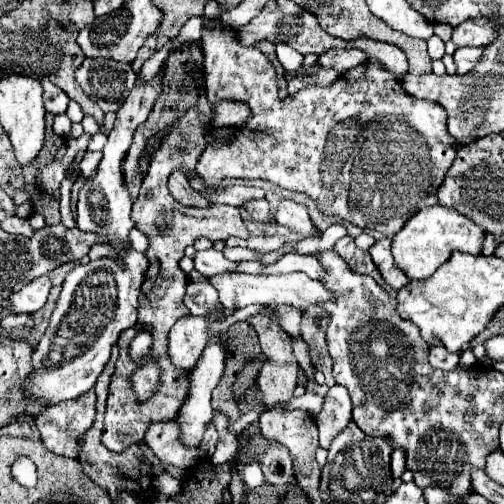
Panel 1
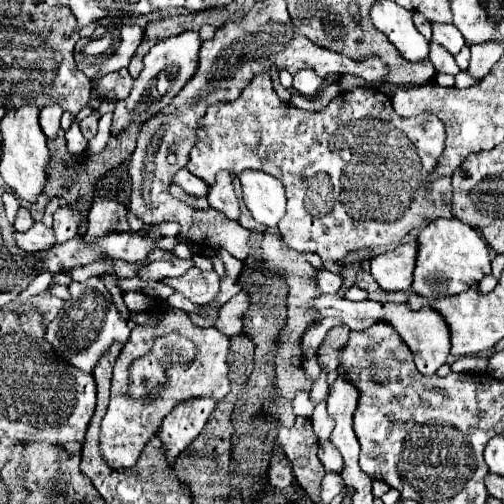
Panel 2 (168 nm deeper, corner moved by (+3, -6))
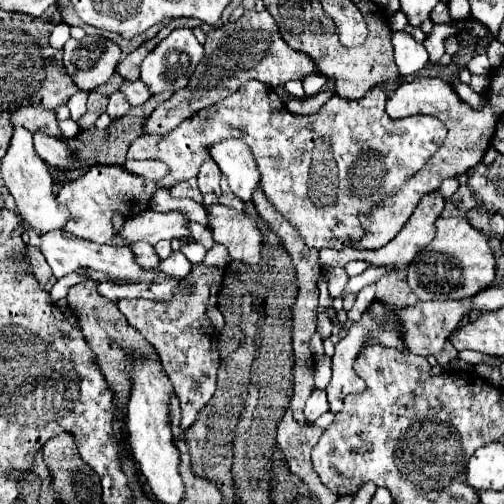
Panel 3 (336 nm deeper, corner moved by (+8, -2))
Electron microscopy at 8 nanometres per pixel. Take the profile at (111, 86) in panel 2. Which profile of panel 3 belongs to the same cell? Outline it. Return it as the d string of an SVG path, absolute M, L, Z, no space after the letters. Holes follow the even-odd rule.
M122 81L120 93L126 97L130 105L142 105L150 97L150 91L142 81Z

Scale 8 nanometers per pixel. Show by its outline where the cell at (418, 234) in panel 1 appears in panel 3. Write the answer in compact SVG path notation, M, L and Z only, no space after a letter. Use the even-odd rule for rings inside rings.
M438 217L436 237L408 267L408 285L420 301L464 299L488 287L496 277L496 261L486 237L464 217Z

